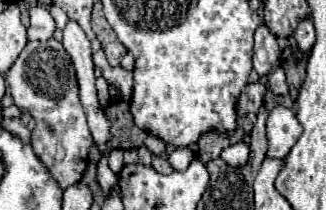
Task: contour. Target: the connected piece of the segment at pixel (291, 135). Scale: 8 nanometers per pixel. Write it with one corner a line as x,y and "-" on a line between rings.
276,106
268,114
266,130
268,130
268,156
270,158
286,158
290,148
298,140
298,134
302,134
302,126
294,110
284,108
284,106

